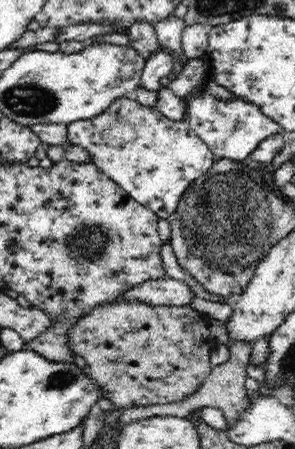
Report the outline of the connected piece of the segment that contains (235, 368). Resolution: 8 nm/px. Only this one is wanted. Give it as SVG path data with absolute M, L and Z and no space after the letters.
M238 342L230 344L228 361L213 366L210 374L206 380L199 386L196 392L190 396L179 400L178 402L169 402L164 404L128 407L121 409L117 426L124 426L131 422L138 422L145 418L152 418L153 416L180 416L186 417L197 408L202 407L216 407L222 411L224 415L227 428L236 426L236 422L244 416L244 412L250 408L250 399L248 399L248 392L244 385L245 378L247 377L246 368L249 365L249 358L251 353L250 342Z

